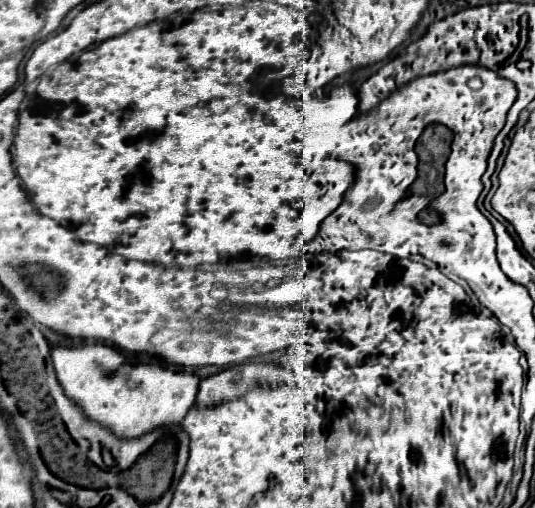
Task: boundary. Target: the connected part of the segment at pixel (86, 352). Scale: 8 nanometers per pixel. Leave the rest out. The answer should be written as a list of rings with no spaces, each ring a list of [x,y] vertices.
[[[87,343],[77,349],[51,349],[57,379],[65,395],[81,407],[81,413],[109,429],[119,439],[137,439],[165,425],[179,425],[195,403],[199,379],[171,371],[163,365],[127,361],[117,349]]]

